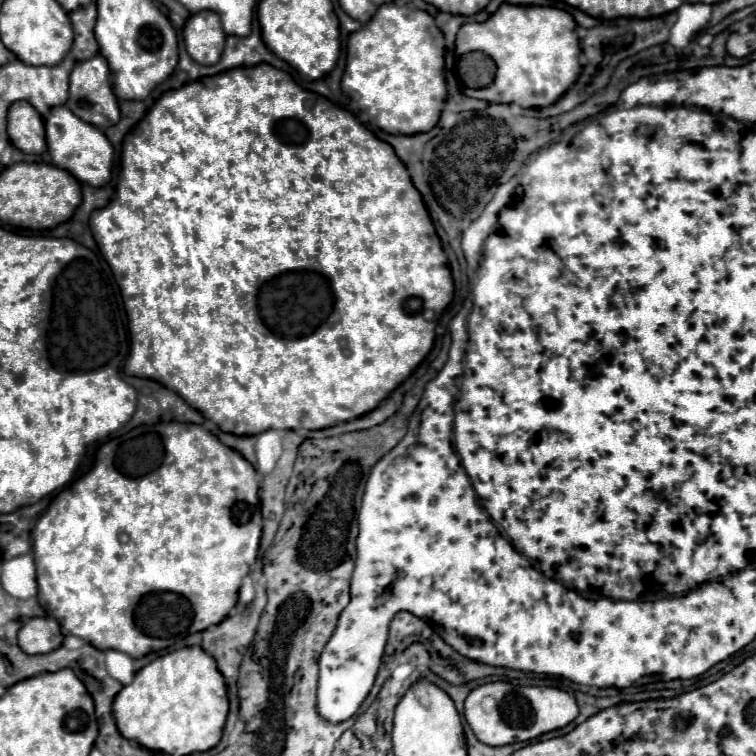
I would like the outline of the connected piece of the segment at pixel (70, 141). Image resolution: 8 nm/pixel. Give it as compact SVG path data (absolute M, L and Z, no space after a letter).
M54 107L46 119L46 141L48 141L48 153L52 155L52 163L68 173L72 173L78 181L88 183L92 187L104 187L110 181L110 167L112 167L112 145L106 139L106 135L92 127L90 123L84 123L68 107Z

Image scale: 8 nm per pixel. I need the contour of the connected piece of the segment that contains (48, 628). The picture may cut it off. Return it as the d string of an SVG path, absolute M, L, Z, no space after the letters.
M32 617L24 621L18 633L18 645L28 655L50 653L64 641L64 633L54 617Z

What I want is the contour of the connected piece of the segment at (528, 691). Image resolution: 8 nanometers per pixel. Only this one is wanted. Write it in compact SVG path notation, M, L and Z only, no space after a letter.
M496 681L470 691L464 703L464 717L478 741L490 747L502 747L566 727L578 717L578 705L570 693L554 687L514 687L510 683Z

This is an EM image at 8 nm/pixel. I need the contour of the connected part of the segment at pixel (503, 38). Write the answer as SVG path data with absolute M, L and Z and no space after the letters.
M502 3L484 23L466 23L458 31L456 51L482 51L496 63L492 85L464 93L490 103L518 103L520 107L548 107L576 81L580 73L580 41L574 17L556 7Z

